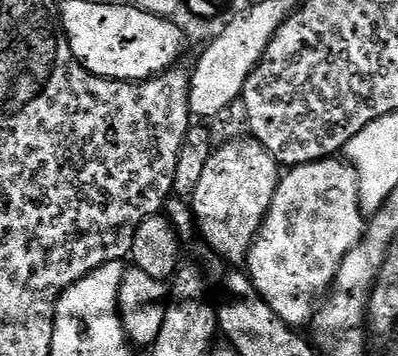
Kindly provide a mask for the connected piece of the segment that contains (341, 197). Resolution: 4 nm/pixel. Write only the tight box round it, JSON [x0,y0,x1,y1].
[245,160,365,328]

